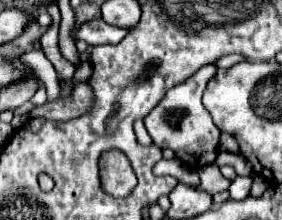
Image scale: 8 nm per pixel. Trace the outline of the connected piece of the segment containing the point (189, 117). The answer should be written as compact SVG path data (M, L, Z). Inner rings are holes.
M205 65L197 73L193 73L187 81L179 83L167 95L163 101L143 119L145 129L149 131L153 143L161 149L171 149L177 159L181 159L189 169L201 169L205 165L215 163L217 159L217 145L219 145L219 129L211 121L211 115L201 103L203 91L207 87L207 81L215 75L213 65Z

